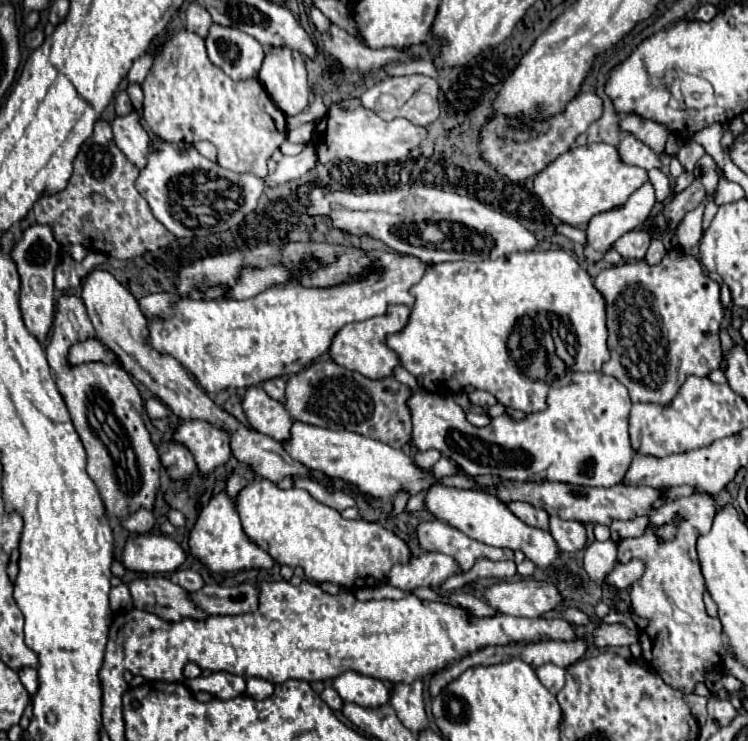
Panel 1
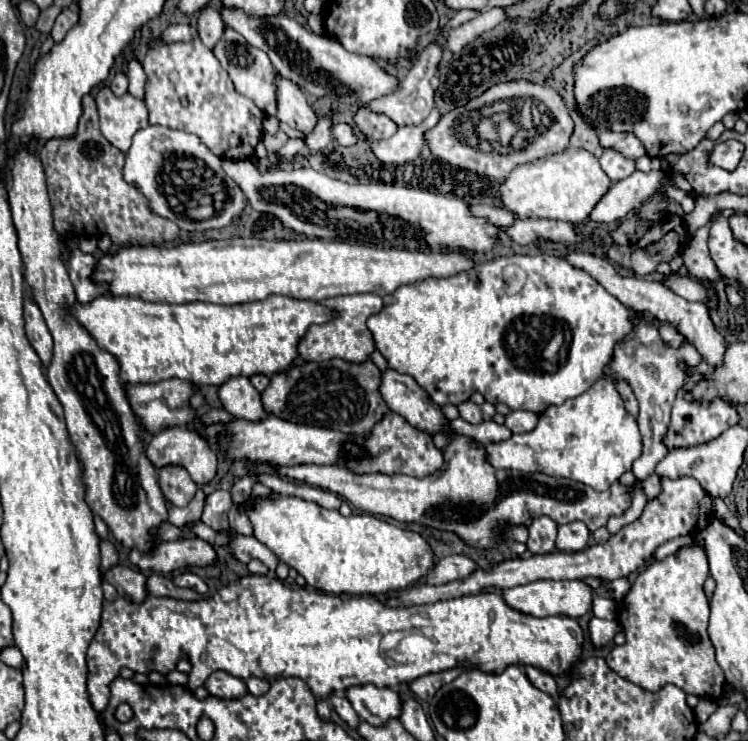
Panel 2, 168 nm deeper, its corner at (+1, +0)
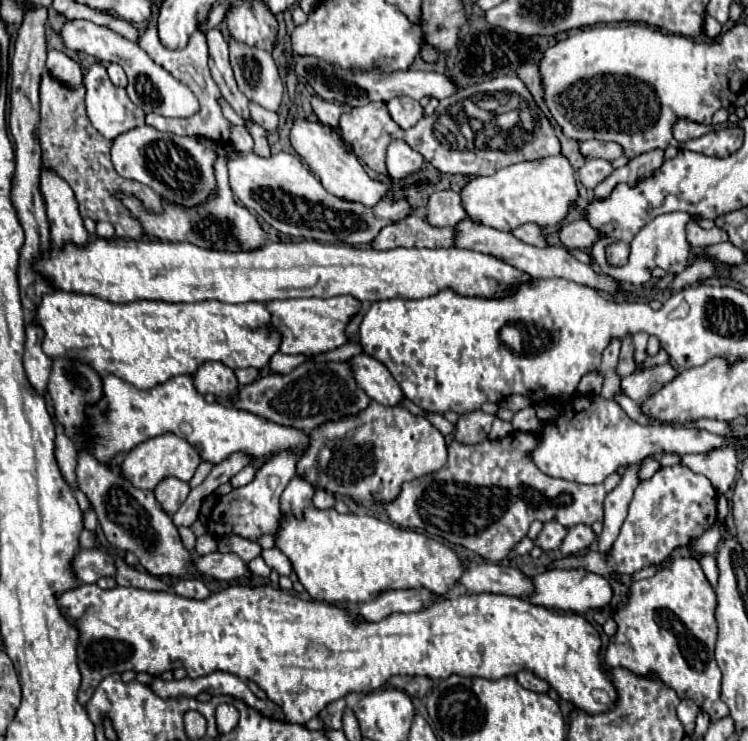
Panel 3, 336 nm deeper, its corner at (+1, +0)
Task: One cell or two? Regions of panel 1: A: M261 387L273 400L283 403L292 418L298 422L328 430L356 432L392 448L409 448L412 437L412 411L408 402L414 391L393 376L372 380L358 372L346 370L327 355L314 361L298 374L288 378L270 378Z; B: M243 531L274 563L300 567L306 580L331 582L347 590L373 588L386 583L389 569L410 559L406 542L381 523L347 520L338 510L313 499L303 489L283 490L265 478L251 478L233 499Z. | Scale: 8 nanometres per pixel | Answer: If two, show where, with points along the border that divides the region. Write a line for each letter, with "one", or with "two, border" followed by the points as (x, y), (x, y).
A: two, border (286, 378), (286, 399), (284, 404)
B: one

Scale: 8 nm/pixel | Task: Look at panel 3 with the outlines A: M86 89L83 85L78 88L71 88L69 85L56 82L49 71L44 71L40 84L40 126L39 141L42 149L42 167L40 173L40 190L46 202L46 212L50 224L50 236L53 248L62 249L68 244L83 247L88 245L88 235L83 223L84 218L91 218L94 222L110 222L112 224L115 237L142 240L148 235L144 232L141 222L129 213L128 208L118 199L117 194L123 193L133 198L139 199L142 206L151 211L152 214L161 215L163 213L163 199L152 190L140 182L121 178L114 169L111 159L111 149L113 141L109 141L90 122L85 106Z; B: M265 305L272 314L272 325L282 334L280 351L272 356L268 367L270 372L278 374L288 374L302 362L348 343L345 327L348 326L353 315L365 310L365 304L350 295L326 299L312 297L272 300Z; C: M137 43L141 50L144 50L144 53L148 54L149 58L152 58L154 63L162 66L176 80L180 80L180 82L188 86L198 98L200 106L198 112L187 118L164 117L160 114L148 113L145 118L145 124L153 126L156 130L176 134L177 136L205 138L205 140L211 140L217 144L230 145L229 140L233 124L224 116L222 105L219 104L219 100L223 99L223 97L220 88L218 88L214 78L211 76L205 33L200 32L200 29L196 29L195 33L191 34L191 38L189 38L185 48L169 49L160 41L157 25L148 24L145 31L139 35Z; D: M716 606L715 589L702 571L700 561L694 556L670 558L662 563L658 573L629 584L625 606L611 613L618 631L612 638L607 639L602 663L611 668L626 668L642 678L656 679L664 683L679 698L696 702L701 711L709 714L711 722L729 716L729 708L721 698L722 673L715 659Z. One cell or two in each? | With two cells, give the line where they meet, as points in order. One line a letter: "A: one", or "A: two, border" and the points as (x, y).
A: two, border (43, 169), (54, 171), (69, 185), (73, 191), (79, 215), (83, 218)
B: two, border (278, 351), (290, 355), (306, 355), (309, 358)
C: one
D: one

